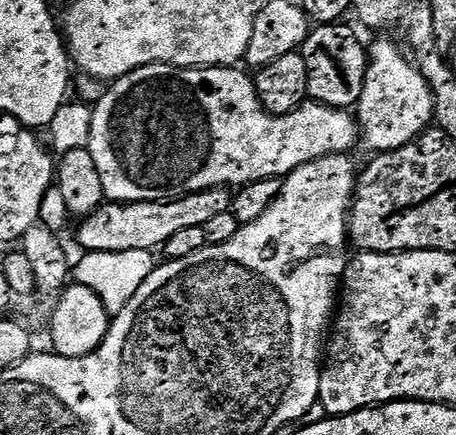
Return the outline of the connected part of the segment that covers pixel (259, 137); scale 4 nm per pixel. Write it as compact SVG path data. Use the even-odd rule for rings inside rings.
M152 64L144 65L140 69L134 70L132 73L126 74L124 77L111 81L107 85L108 93L101 95L95 101L92 108L92 125L90 126L90 142L88 143L88 153L94 158L94 166L98 170L98 178L102 180L104 187L104 195L109 201L119 202L121 204L137 204L143 200L164 200L164 192L160 192L160 188L148 188L148 164L144 164L144 160L148 160L148 152L144 152L144 148L148 148L148 136L132 136L132 120L136 120L136 116L140 116L140 112L132 112L132 104L140 104L140 92L144 92L144 120L160 120L160 80L184 80L184 84L192 84L192 88L196 88L196 92L200 92L200 100L204 100L204 108L208 108L208 116L212 116L212 136L216 136L216 152L212 152L212 164L208 164L208 168L204 168L204 172L200 172L200 176L192 176L192 180L188 180L189 192L205 192L208 188L228 188L235 186L243 186L245 184L253 184L259 180L275 180L288 176L295 170L301 168L306 162L317 160L323 156L331 156L333 154L344 154L349 151L348 147L358 140L358 124L355 119L347 111L327 108L324 104L315 102L305 102L299 108L295 108L292 112L287 112L284 116L271 116L270 113L262 109L259 100L256 99L256 88L253 79L247 71L239 72L240 68L233 67L207 67L207 68L174 68L170 65Z

